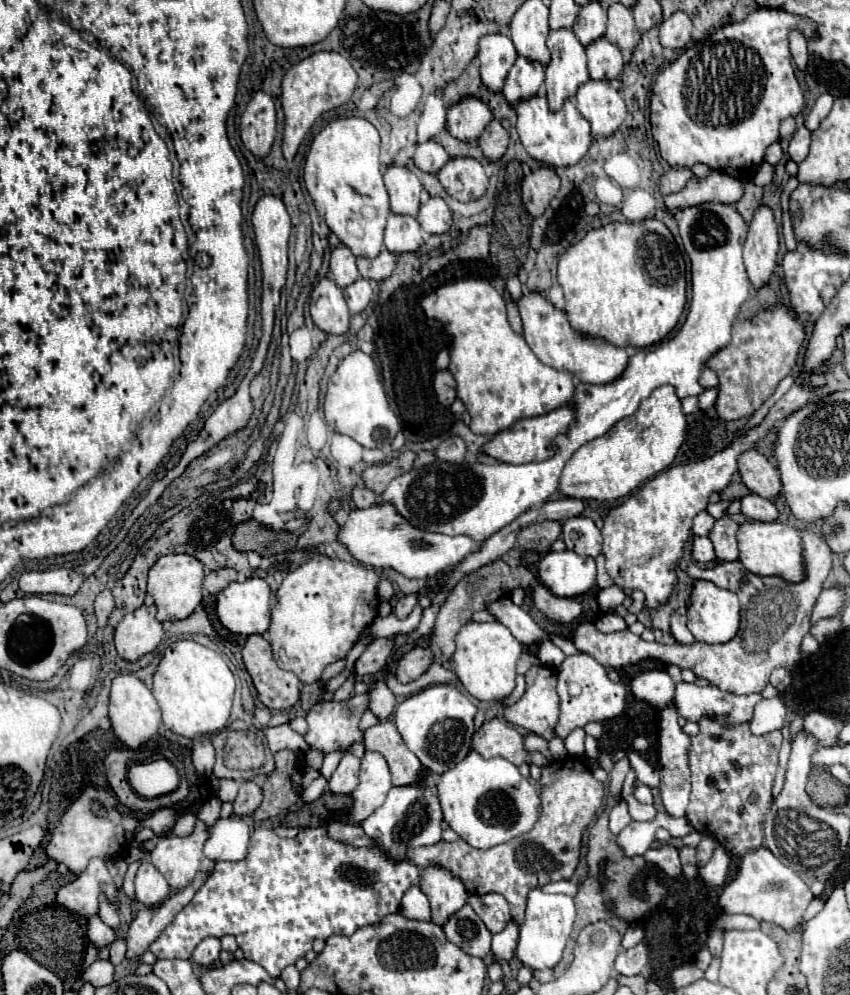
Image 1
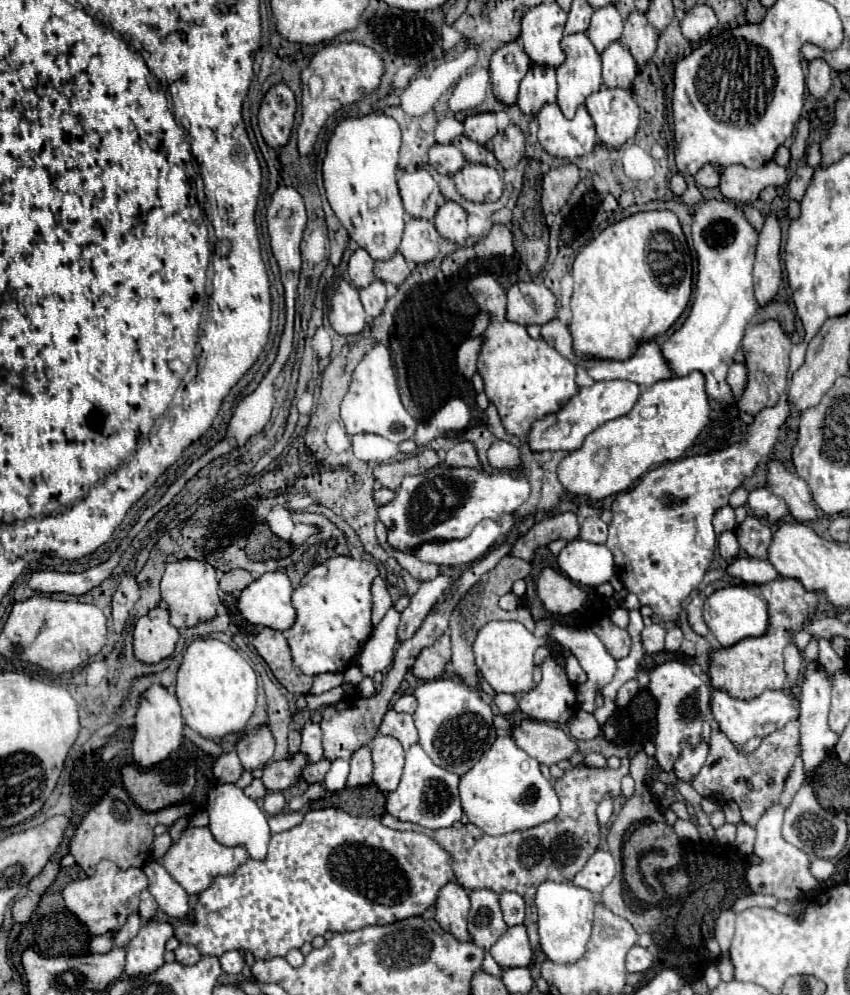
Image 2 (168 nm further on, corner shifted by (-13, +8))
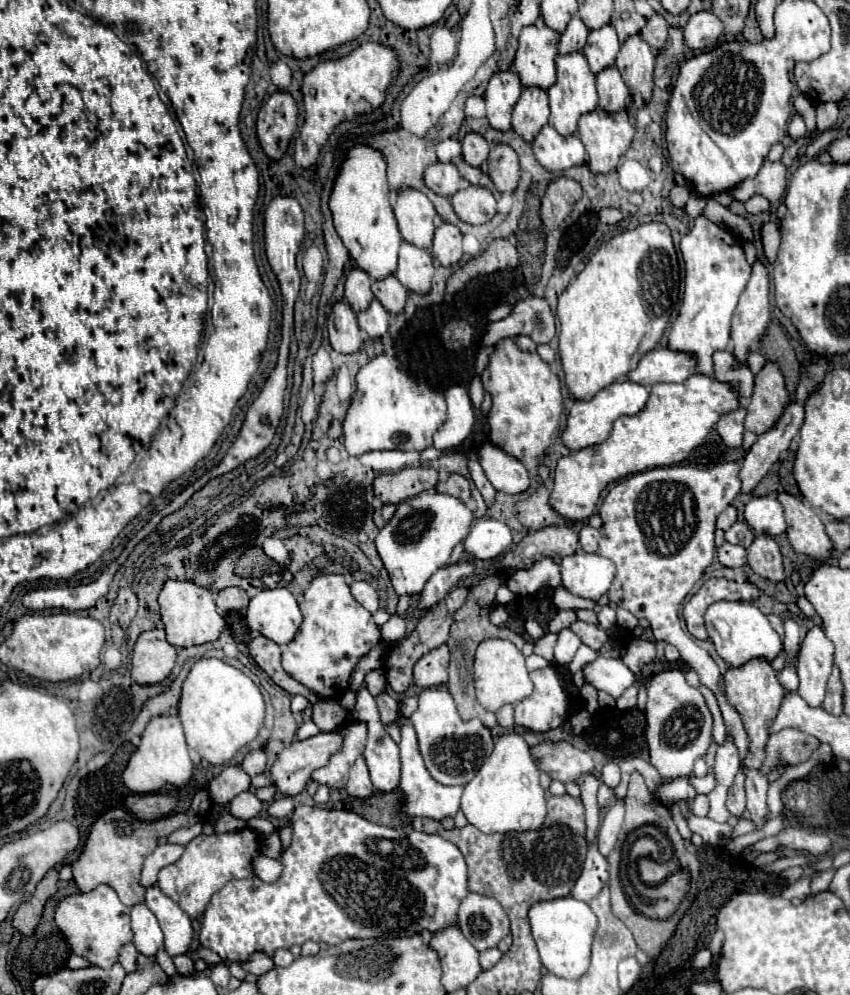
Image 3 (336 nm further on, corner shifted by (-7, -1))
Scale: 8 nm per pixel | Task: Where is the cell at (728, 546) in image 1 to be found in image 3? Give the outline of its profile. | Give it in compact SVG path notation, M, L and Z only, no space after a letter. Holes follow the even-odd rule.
M757 535L747 549L747 565L763 579L785 581L779 545L769 535Z

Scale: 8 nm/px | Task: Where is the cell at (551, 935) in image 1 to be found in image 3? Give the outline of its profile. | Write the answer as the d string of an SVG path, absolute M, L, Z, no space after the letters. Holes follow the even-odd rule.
M559 897L549 901L539 901L529 909L531 933L537 943L541 963L545 969L563 979L577 979L589 967L591 955L591 941L597 927L597 917L585 901L575 897Z

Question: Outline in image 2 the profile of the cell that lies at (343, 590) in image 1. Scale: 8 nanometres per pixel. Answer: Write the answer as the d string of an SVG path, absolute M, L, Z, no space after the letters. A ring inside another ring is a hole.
M335 556L313 566L293 592L297 610L295 624L285 632L295 666L309 676L345 672L359 648L373 632L371 624L371 582L379 570L369 560Z

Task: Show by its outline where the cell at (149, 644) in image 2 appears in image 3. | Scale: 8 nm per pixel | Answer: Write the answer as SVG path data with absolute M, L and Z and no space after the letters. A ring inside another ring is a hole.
M163 629L143 631L133 647L133 671L135 683L159 683L175 665L175 647L165 639Z

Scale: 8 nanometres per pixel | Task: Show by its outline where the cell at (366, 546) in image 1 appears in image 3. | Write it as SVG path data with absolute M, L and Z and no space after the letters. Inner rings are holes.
M479 519L471 533L465 537L463 547L469 559L495 559L503 553L513 541L513 531L495 519Z

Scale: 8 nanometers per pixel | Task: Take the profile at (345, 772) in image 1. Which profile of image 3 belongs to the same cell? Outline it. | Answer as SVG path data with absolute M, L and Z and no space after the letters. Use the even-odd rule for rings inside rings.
M359 757L353 763L353 767L349 771L349 781L345 785L345 791L351 797L369 797L373 793L373 785L371 785L369 771L367 771L367 765L365 765L363 757Z

